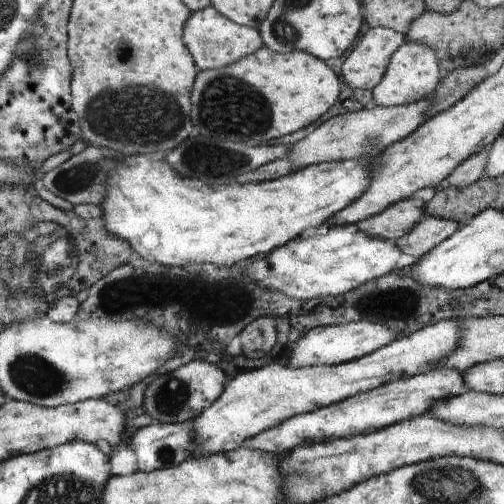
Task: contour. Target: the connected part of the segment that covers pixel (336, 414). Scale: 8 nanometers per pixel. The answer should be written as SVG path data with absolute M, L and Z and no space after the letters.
M433 368L422 374L387 382L368 392L361 392L352 398L346 398L342 402L318 408L316 412L298 414L282 422L280 426L269 428L250 437L244 442L244 446L250 450L262 450L262 452L283 456L291 448L306 440L319 443L328 439L350 438L354 435L368 434L373 430L386 428L391 424L398 424L402 420L412 420L417 416L426 415L434 402L444 400L449 396L460 396L465 392L464 371L458 368Z

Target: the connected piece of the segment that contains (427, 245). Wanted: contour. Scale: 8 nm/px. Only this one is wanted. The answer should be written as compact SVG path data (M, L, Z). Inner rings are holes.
M425 216L422 222L418 222L406 236L397 238L394 242L402 253L416 256L418 260L428 254L434 246L450 238L462 224L446 218Z

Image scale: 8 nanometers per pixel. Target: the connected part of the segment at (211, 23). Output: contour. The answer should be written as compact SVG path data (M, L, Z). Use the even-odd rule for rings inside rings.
M212 5L191 13L184 25L183 39L199 71L224 68L264 46L259 31L228 20Z

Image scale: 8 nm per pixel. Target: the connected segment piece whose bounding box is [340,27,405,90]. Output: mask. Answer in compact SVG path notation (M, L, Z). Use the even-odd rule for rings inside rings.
M374 27L358 40L342 64L342 75L353 89L371 90L384 78L391 56L405 41L405 35L386 27Z

